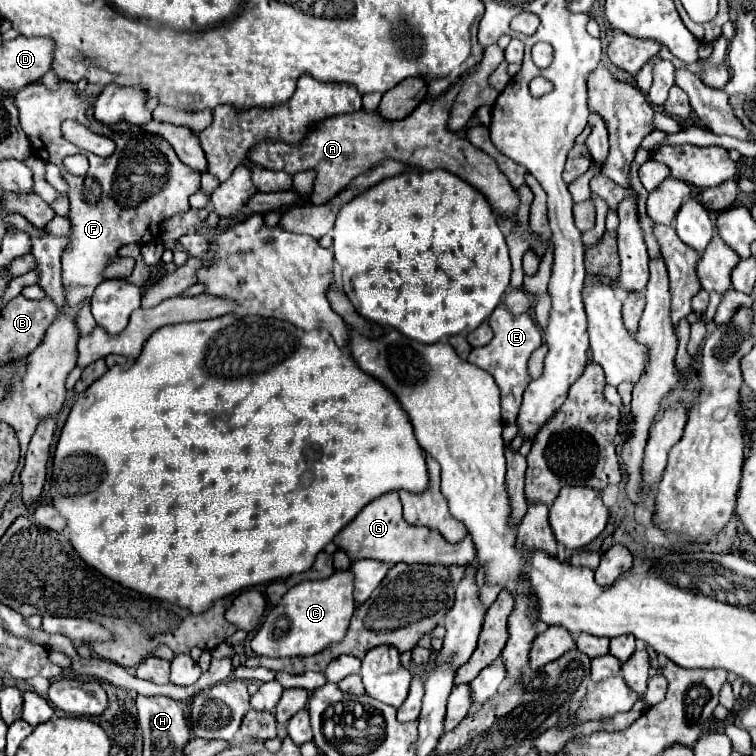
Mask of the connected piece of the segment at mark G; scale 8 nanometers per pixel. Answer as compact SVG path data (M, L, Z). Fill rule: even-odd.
M388 492L386 496L372 500L372 504L368 504L368 508L364 508L364 512L360 512L356 520L352 520L352 524L348 524L336 534L334 544L340 550L344 550L352 562L362 560L362 558L374 558L374 560L390 562L390 564L418 562L418 564L450 566L450 564L472 564L476 556L470 536L458 544L448 544L438 532L434 532L432 536L430 528L410 526L402 518L402 504L396 492Z

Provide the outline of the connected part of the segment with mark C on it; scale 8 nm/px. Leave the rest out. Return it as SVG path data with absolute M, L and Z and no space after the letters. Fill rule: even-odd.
M338 570L330 578L316 582L302 582L290 588L278 606L274 606L264 626L256 632L250 646L256 654L288 658L288 656L312 656L324 650L328 644L344 638L350 618L354 614L354 576L350 570Z

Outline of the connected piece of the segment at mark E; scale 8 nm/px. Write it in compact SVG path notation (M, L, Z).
M504 304L496 306L492 316L488 318L488 324L494 330L494 338L490 340L490 344L486 344L482 348L472 348L472 352L468 356L468 362L484 368L486 372L490 372L494 376L496 384L500 386L502 420L504 420L504 424L510 424L518 416L518 410L520 410L520 404L522 404L522 392L530 382L530 376L526 372L526 362L528 362L530 354L536 348L540 348L542 330L536 326L536 322L530 314L514 316Z

